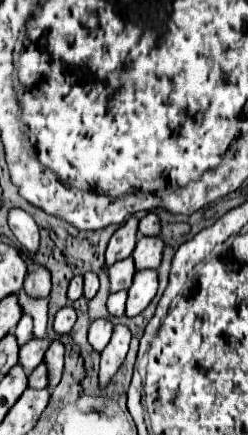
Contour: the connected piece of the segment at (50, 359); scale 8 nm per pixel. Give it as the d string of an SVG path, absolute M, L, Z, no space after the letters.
M54 340L48 348L48 352L44 354L44 362L46 362L46 368L48 368L48 390L52 390L58 382L60 382L60 376L62 376L62 370L64 370L64 346Z

